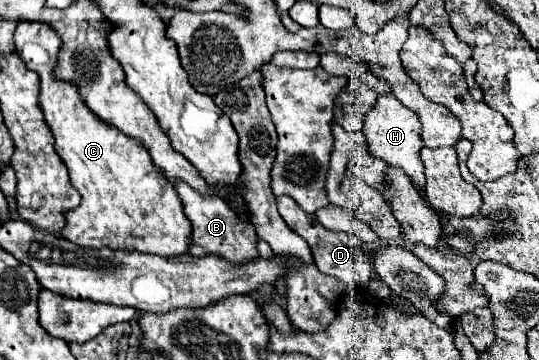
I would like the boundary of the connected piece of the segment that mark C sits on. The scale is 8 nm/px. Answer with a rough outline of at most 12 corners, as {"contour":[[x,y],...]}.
{"contour":[[17,24],[81,204],[81,248],[189,254],[177,190],[141,142],[53,80],[59,36]]}

